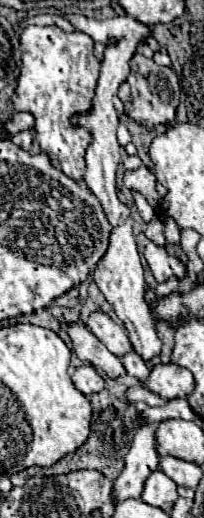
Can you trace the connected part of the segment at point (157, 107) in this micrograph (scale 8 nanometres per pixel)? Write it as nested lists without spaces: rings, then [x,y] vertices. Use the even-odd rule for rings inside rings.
[[[144,55],[132,57],[130,69],[132,69],[128,75],[128,85],[132,87],[132,109],[128,113],[130,119],[146,127],[172,123],[176,119],[176,107],[180,97],[180,83],[176,73],[170,67],[158,67],[152,59],[146,59]]]

